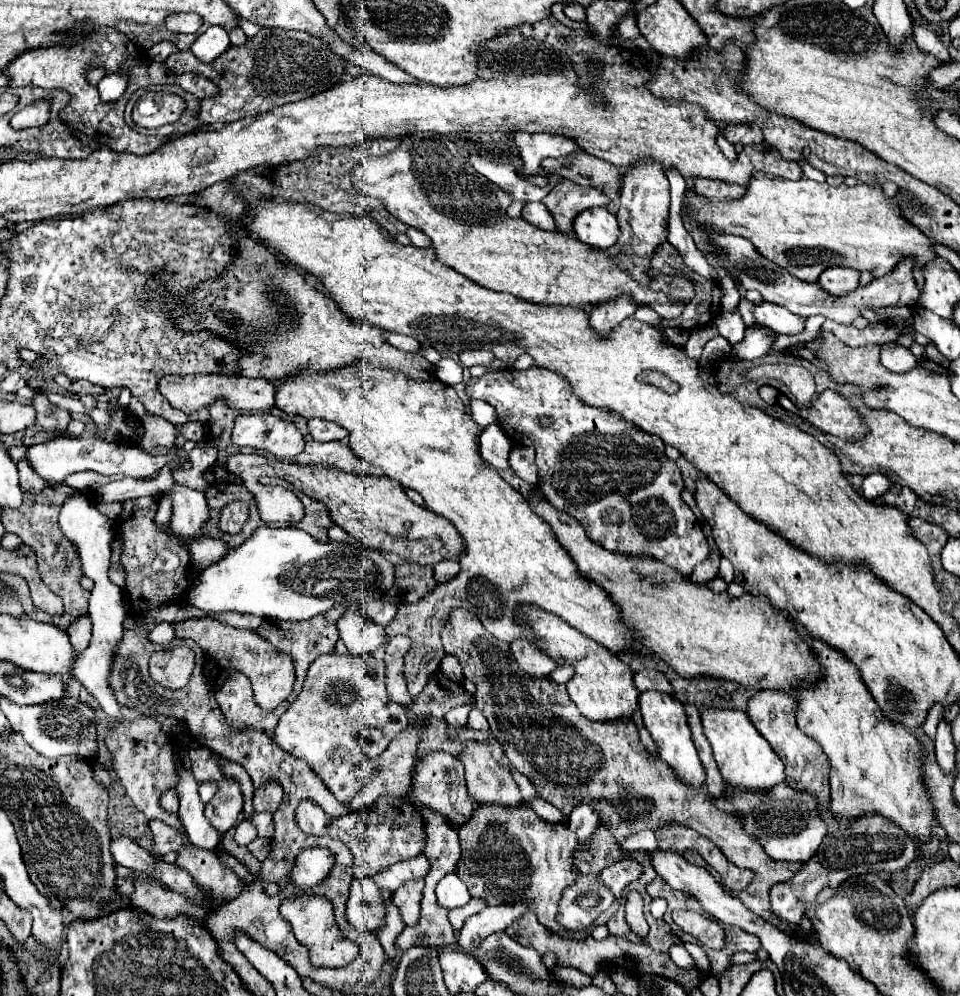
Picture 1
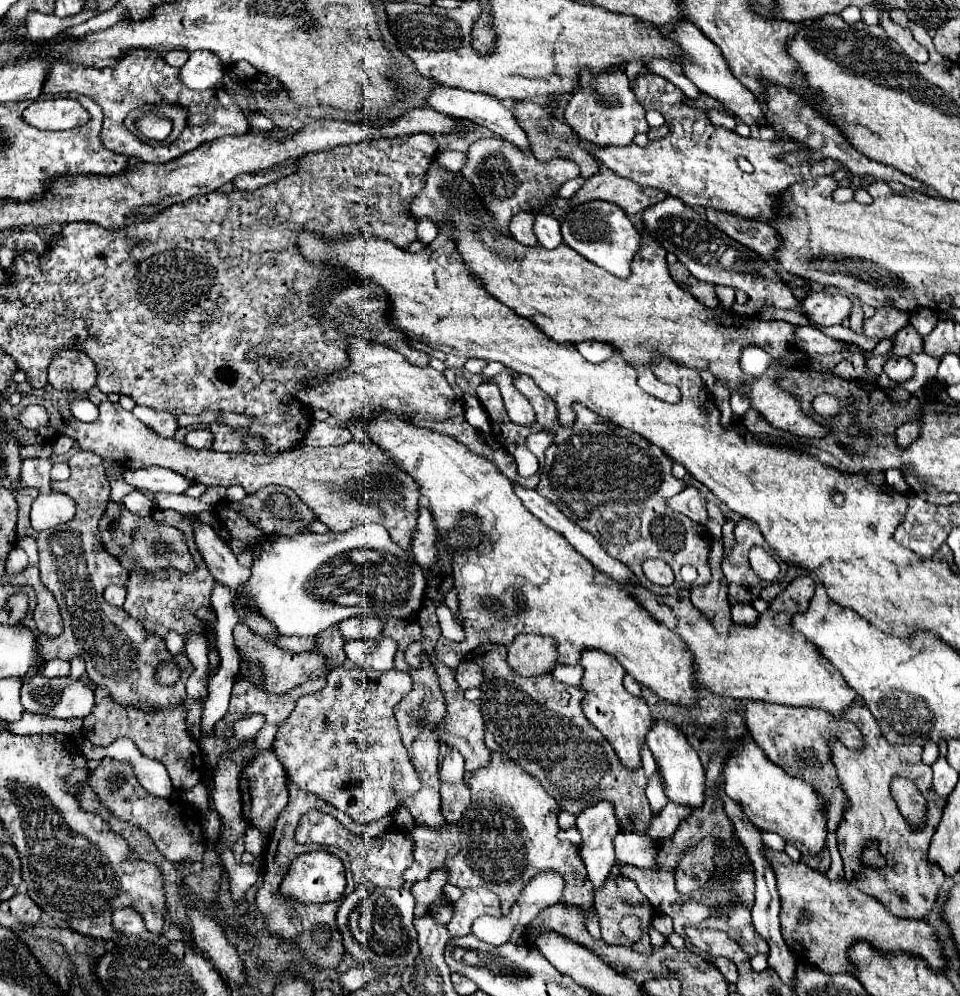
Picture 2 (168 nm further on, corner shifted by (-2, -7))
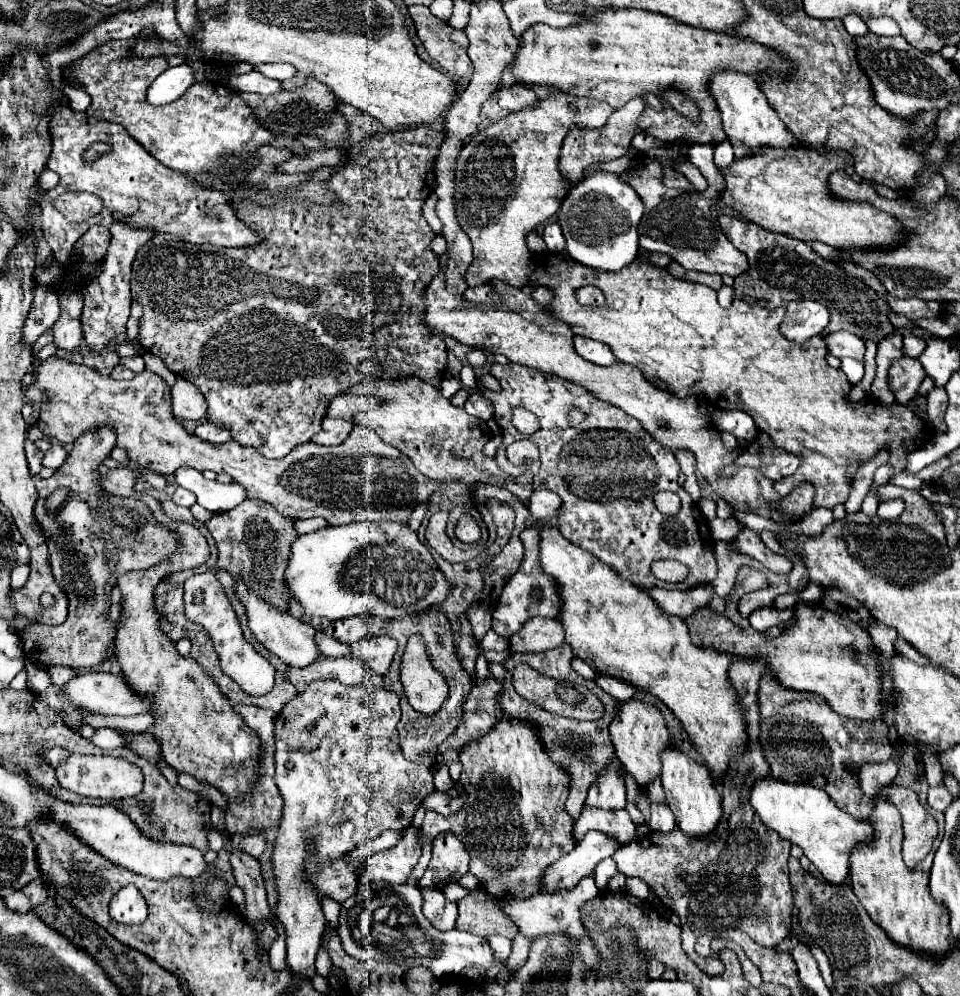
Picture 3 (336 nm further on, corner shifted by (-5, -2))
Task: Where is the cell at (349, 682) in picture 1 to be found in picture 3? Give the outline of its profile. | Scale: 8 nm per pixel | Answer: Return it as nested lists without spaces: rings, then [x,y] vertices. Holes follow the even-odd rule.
[[[317,680],[311,682],[311,686],[297,694],[279,714],[275,720],[275,742],[277,742],[277,752],[275,752],[275,762],[277,762],[277,770],[275,770],[275,782],[277,788],[285,800],[285,808],[283,808],[283,818],[281,824],[277,828],[277,842],[275,842],[275,852],[273,852],[273,874],[275,874],[275,884],[277,884],[277,892],[279,892],[279,904],[277,904],[277,918],[279,922],[285,926],[285,938],[287,938],[287,968],[291,970],[293,976],[301,978],[301,980],[311,980],[317,974],[315,968],[315,954],[321,942],[321,934],[325,930],[325,916],[321,910],[321,902],[315,898],[313,886],[305,880],[305,872],[303,872],[303,860],[305,860],[305,838],[311,836],[317,844],[317,858],[319,862],[331,862],[339,856],[343,856],[349,850],[355,850],[357,846],[377,838],[383,830],[391,828],[391,830],[403,830],[407,826],[411,826],[411,818],[417,810],[417,806],[423,802],[423,798],[435,790],[433,786],[433,772],[427,766],[421,764],[413,764],[409,760],[403,758],[401,754],[401,746],[399,746],[399,736],[397,736],[397,724],[401,718],[401,708],[399,708],[399,698],[395,694],[395,690],[387,690],[383,684],[367,684],[361,682],[359,686],[343,686],[341,682],[335,680]]]

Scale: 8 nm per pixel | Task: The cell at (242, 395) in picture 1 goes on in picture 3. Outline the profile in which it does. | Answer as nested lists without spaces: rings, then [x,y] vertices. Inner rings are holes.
[[[177,378],[177,384],[173,386],[173,414],[175,418],[183,418],[183,420],[195,420],[199,422],[201,418],[205,418],[205,398],[201,396],[201,392],[185,378]]]

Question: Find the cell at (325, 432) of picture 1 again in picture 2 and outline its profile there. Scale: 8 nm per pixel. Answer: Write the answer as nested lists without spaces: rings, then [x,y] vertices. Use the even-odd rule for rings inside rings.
[[[314,421],[304,437],[304,445],[310,447],[328,447],[328,445],[344,445],[352,441],[352,433],[346,427]]]

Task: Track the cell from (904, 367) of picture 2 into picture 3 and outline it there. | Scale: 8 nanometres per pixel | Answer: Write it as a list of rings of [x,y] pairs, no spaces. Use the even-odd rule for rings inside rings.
[[[899,358],[899,362],[891,364],[889,370],[889,388],[893,390],[899,404],[909,404],[919,390],[919,384],[925,378],[923,366],[915,358]]]

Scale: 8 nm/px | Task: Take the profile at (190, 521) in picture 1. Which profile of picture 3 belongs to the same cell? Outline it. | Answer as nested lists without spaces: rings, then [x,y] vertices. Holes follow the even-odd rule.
[[[233,576],[235,582],[235,596],[247,610],[247,620],[249,620],[249,630],[261,642],[271,654],[279,656],[285,664],[289,666],[307,666],[319,658],[319,650],[313,642],[315,628],[311,624],[303,624],[297,618],[293,618],[289,612],[281,612],[275,604],[267,602],[265,598],[259,598],[255,592],[251,592],[243,580],[243,576]]]

